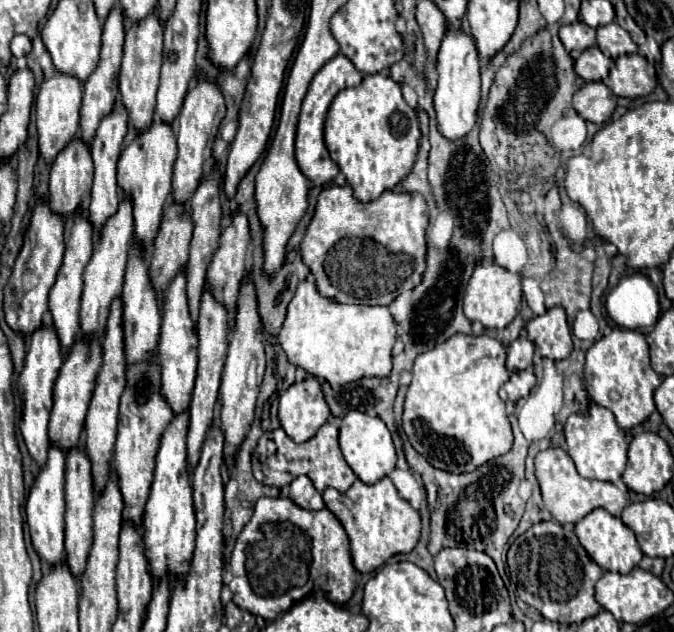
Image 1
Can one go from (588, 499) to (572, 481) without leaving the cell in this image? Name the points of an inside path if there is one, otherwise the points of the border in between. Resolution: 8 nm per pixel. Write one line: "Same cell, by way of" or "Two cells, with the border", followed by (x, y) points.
Same cell, by way of (585, 498)

